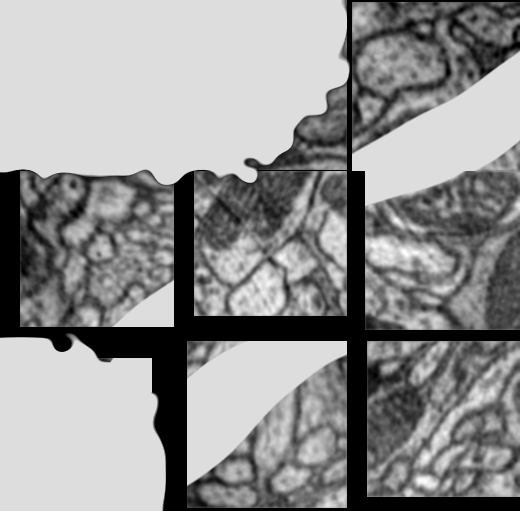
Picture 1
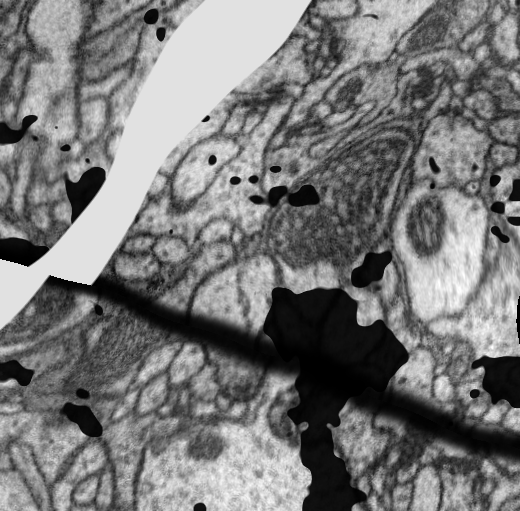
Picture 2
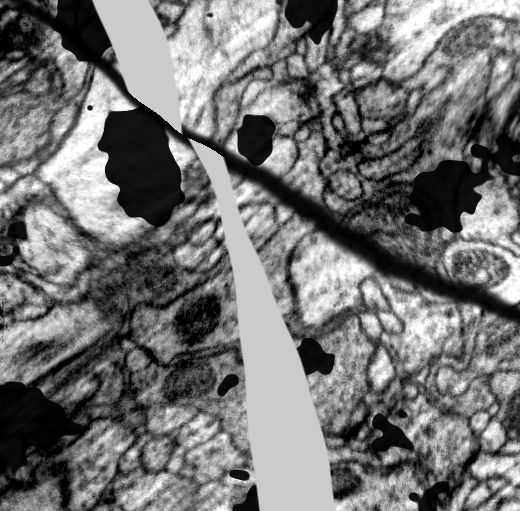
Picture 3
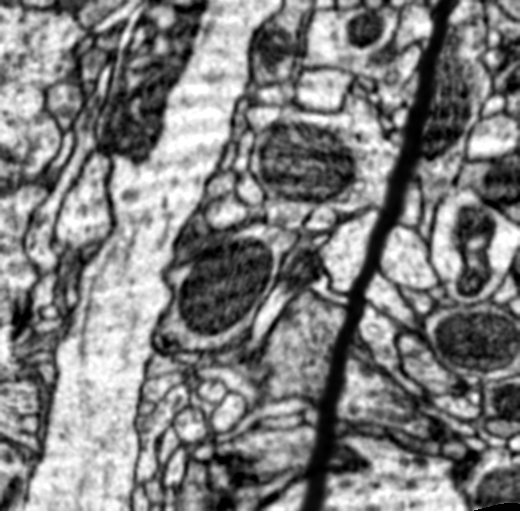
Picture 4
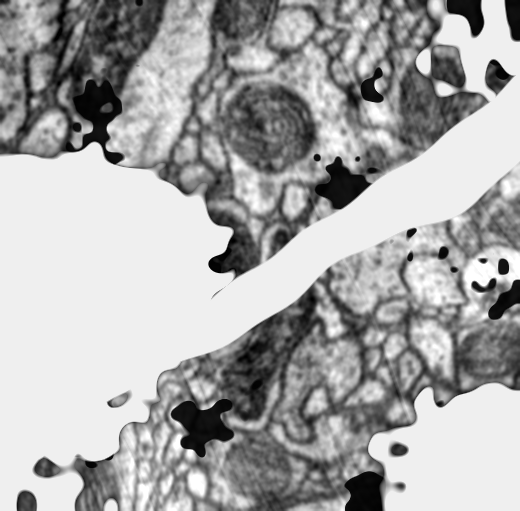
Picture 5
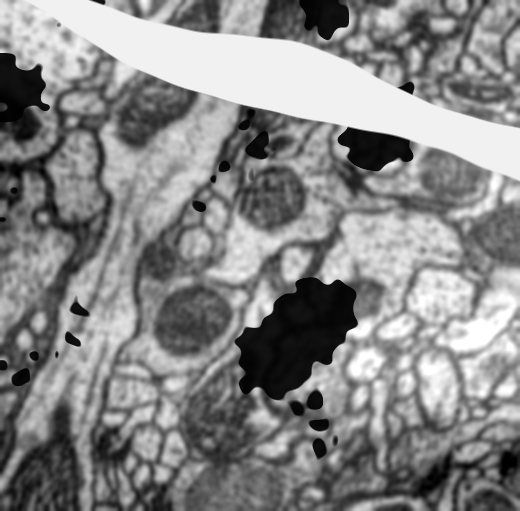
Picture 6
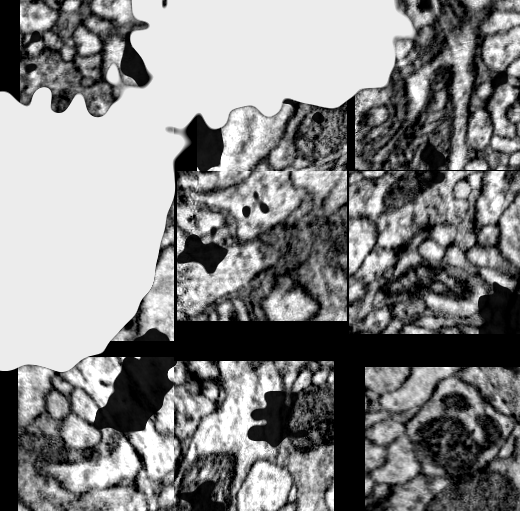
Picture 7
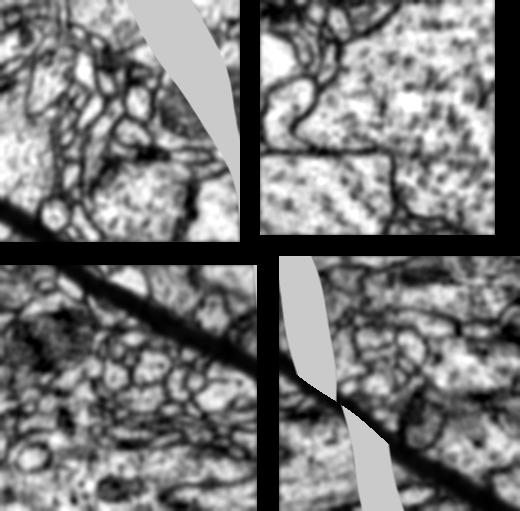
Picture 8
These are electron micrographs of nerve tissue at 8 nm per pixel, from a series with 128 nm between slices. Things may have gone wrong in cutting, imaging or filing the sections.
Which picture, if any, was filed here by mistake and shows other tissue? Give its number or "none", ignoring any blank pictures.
8

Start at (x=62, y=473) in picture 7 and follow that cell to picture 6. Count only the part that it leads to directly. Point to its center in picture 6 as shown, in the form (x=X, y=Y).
(x=304, y=192)

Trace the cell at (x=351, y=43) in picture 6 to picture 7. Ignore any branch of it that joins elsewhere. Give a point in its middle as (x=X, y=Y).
(x=376, y=262)

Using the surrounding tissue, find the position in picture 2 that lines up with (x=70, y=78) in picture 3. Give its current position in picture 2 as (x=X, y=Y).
(x=3, y=11)

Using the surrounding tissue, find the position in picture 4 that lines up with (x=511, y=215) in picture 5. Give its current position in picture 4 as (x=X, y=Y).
(x=481, y=170)

